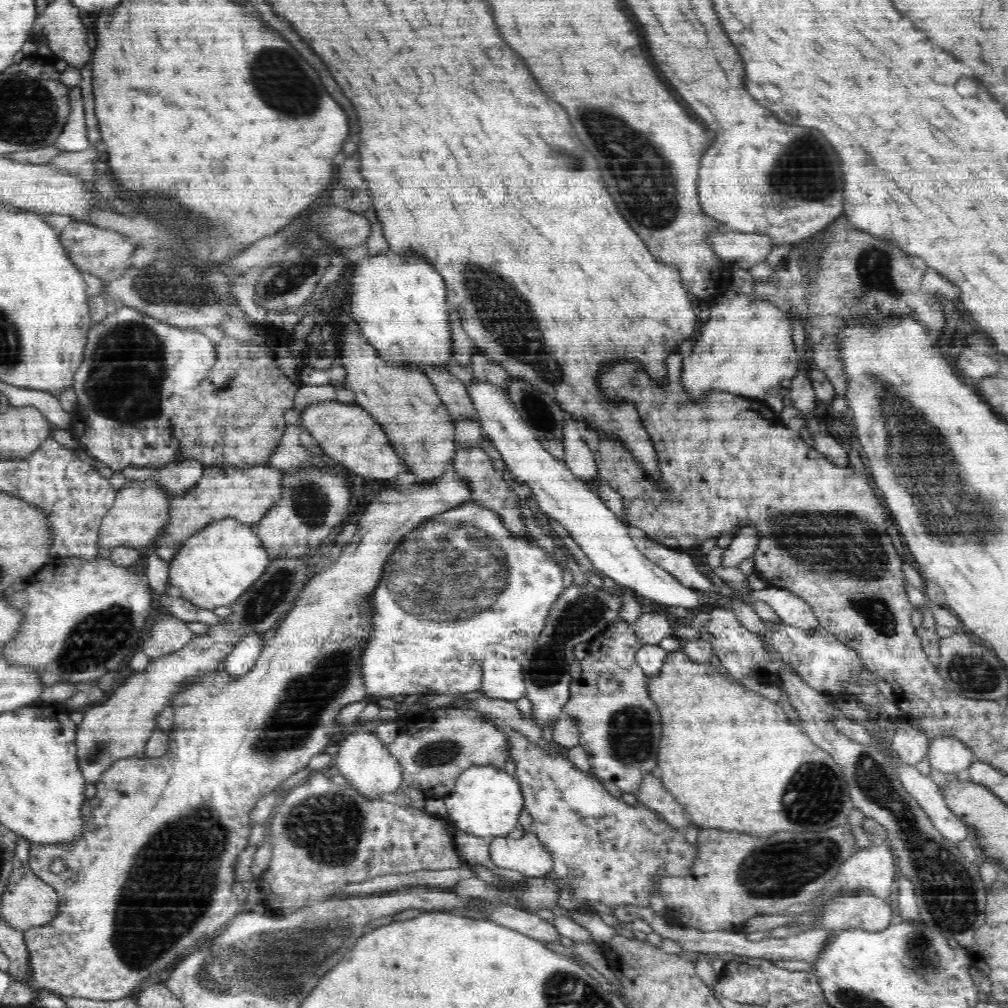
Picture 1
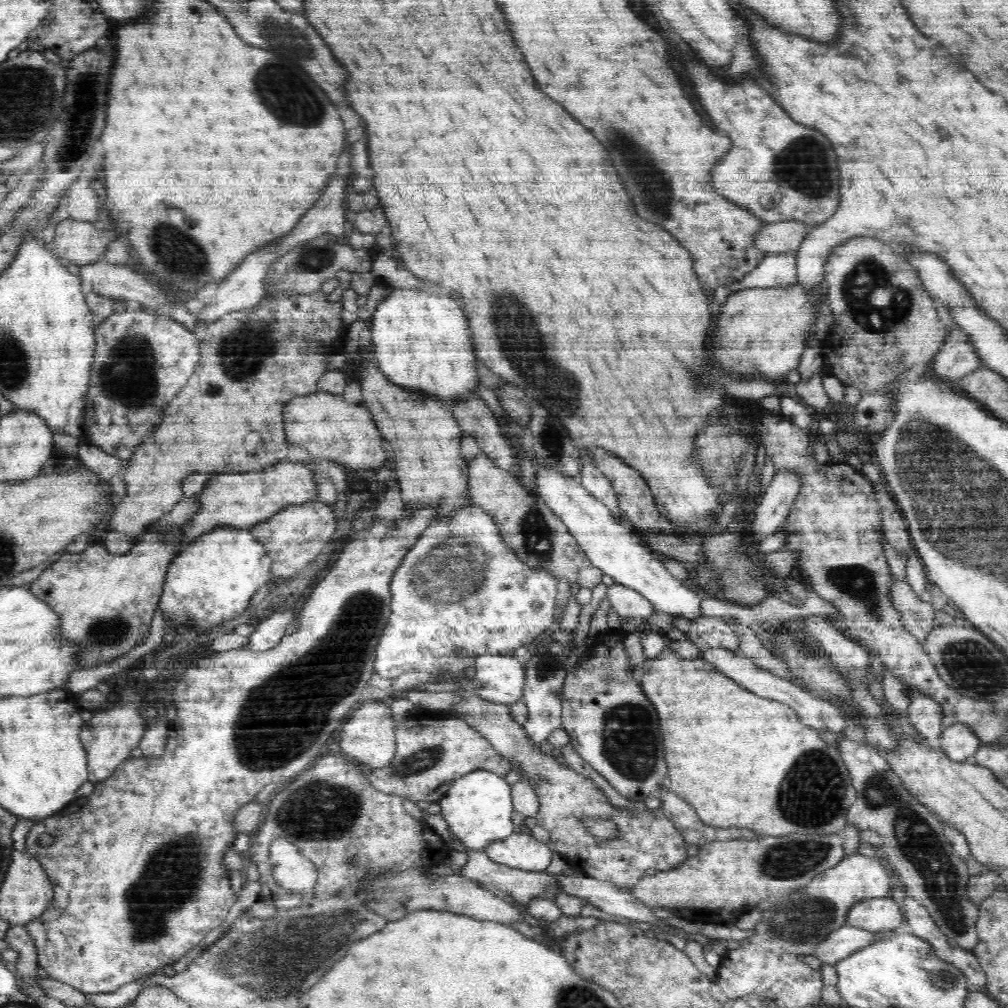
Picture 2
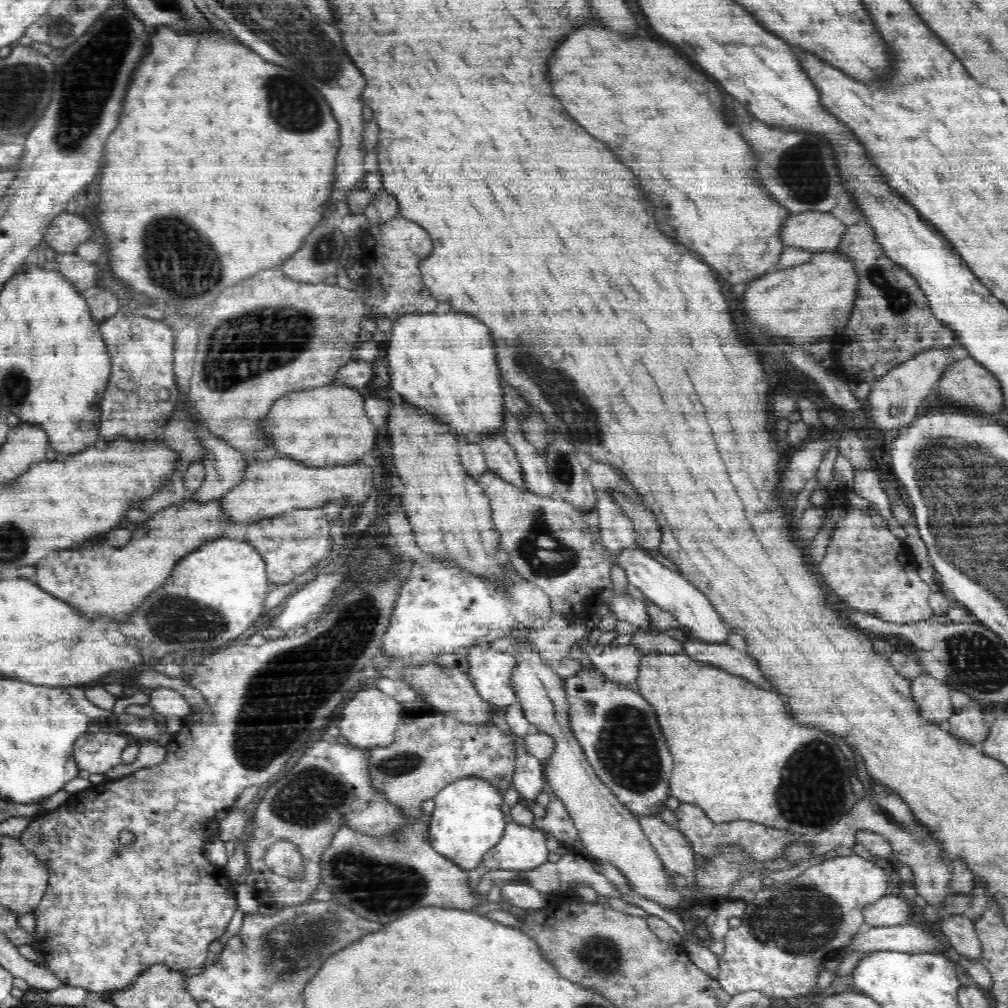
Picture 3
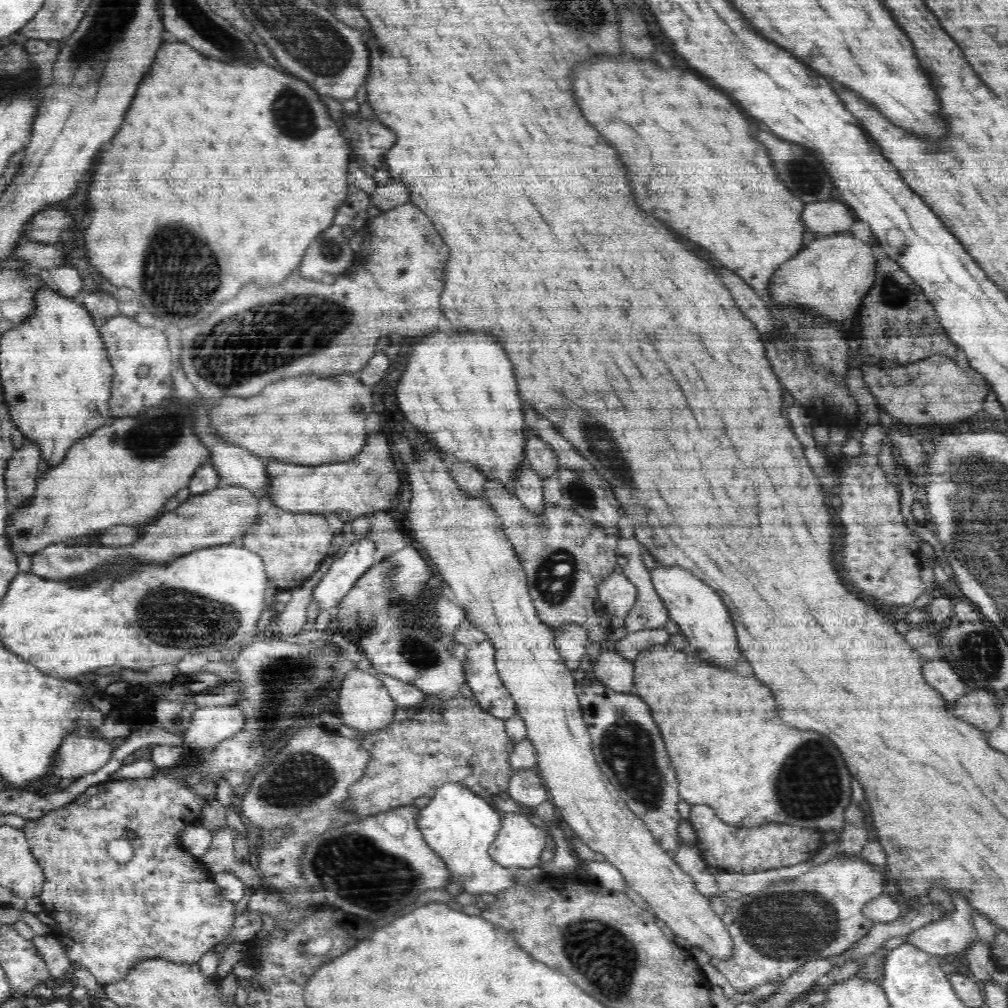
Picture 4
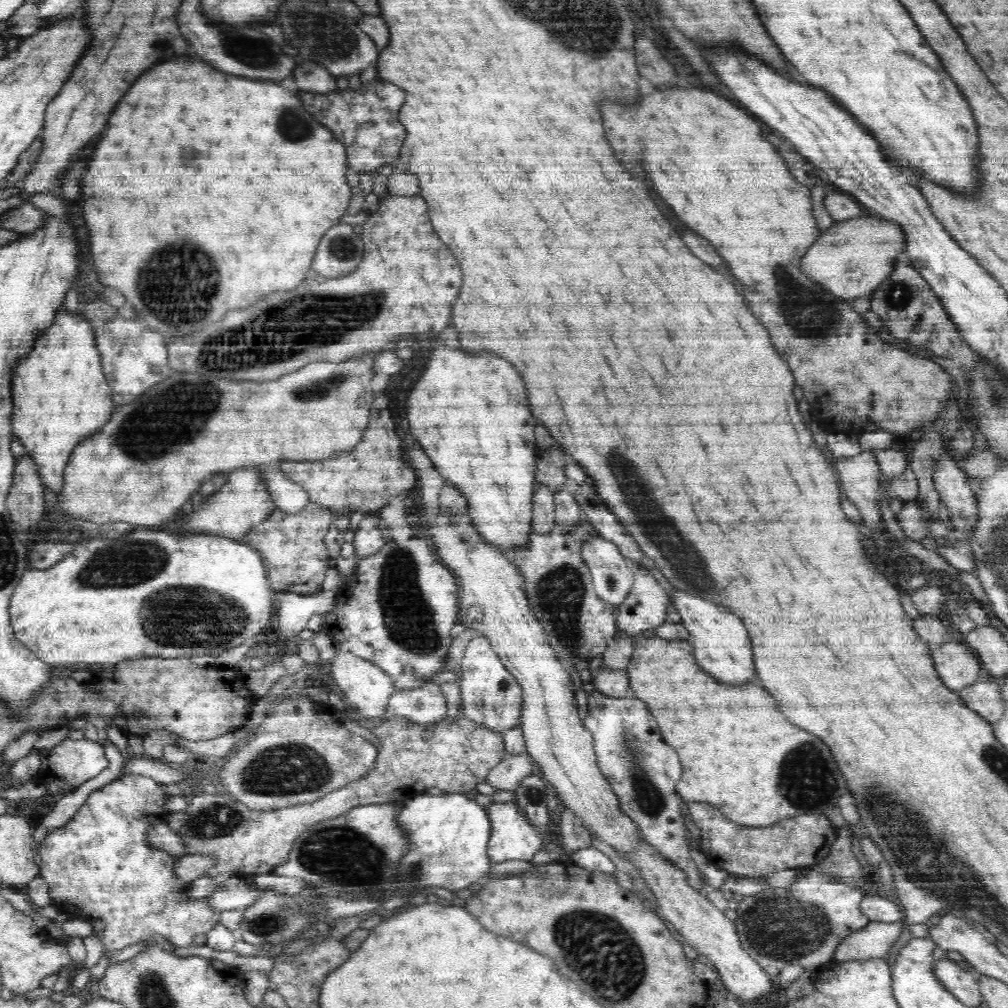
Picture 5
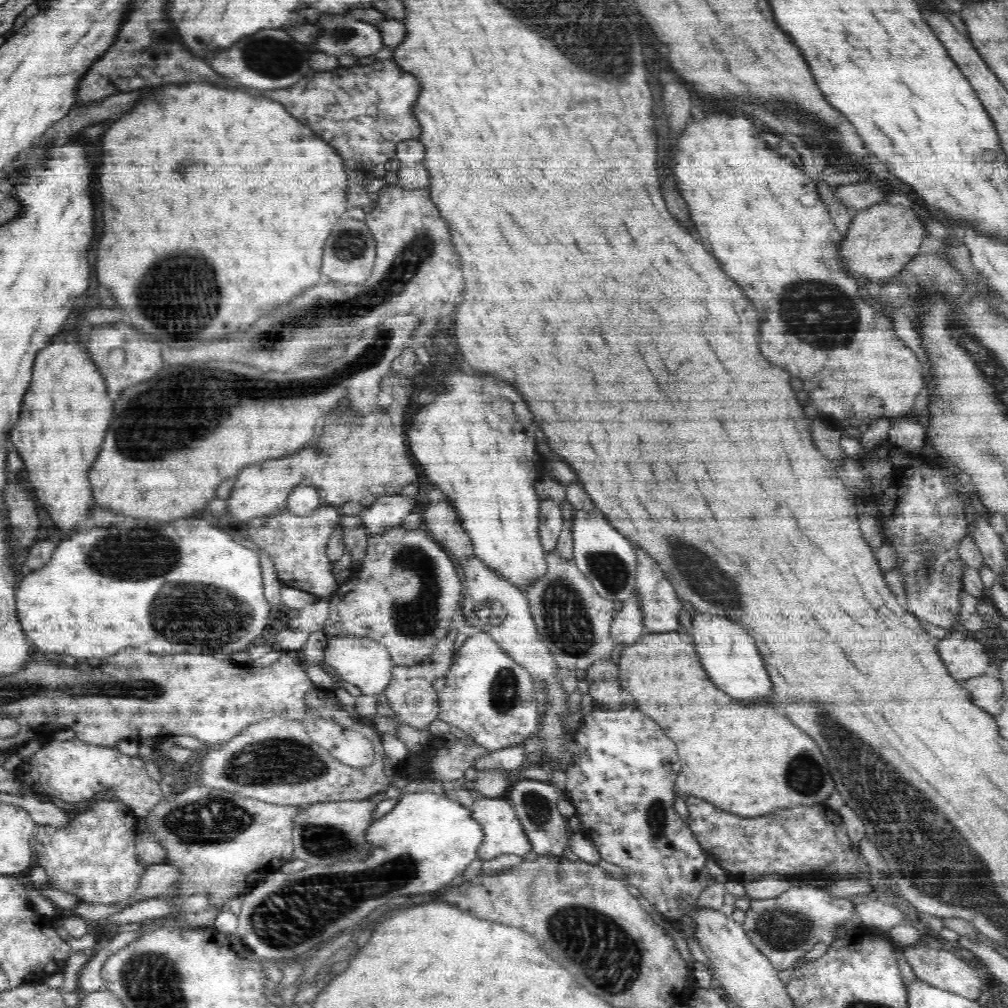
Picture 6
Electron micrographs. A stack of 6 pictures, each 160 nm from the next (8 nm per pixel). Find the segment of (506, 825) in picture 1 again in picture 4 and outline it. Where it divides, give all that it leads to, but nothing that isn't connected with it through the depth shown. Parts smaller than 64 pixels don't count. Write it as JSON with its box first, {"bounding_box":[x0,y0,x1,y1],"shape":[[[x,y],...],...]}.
{"bounding_box":[415,783,515,895],"shape":[[[448,783],[438,788],[429,804],[415,816],[424,840],[446,866],[450,882],[463,886],[464,894],[494,895],[515,883],[512,869],[500,866],[489,855],[490,845],[500,830],[500,813],[484,797],[472,793],[462,783]]]}

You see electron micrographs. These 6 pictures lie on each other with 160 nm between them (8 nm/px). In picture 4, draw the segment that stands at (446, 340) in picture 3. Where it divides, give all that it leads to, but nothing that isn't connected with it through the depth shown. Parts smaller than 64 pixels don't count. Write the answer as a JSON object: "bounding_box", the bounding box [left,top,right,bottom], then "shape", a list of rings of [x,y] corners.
{"bounding_box":[396,332,530,493],"shape":[[[434,332],[434,336],[417,336],[415,341],[410,346],[408,364],[405,364],[396,388],[402,412],[442,452],[450,452],[444,456],[456,456],[458,462],[478,466],[482,470],[479,474],[487,482],[495,482],[503,490],[514,493],[518,484],[518,472],[525,460],[525,444],[530,438],[530,432],[526,428],[512,364],[506,352],[494,340],[490,340],[490,336],[474,336],[472,332]]]}

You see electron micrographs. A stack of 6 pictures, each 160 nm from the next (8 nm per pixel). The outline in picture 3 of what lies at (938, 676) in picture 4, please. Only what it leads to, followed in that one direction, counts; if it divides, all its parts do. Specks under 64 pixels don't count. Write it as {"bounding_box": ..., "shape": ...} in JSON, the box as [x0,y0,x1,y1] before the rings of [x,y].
{"bounding_box":[911,672,956,725],"shape":[[[923,672],[911,682],[914,686],[914,699],[919,711],[928,722],[936,720],[936,724],[945,725],[946,720],[956,711],[952,701],[952,686],[934,679]]]}

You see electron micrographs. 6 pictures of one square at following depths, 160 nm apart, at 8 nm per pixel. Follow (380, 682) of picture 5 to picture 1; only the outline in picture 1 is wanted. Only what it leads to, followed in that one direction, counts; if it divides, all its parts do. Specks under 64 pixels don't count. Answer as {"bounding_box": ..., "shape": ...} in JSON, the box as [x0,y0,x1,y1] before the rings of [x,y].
{"bounding_box":[333,730,403,800],"shape":[[[354,730],[346,736],[346,740],[340,744],[340,752],[336,754],[333,763],[350,784],[353,791],[370,800],[382,800],[382,794],[396,795],[398,788],[402,786],[403,771],[401,765],[394,758],[393,753],[388,752],[384,745],[376,738],[376,734],[368,730]]]}

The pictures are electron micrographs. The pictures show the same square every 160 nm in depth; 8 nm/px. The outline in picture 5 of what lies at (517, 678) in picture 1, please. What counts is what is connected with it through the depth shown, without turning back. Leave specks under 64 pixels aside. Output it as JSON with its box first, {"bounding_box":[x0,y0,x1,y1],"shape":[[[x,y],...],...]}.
{"bounding_box":[461,635,523,734],"shape":[[[482,635],[474,636],[465,647],[461,661],[462,718],[486,727],[486,730],[502,734],[521,724],[523,692],[516,677],[505,667],[501,657],[493,651],[490,641]]]}

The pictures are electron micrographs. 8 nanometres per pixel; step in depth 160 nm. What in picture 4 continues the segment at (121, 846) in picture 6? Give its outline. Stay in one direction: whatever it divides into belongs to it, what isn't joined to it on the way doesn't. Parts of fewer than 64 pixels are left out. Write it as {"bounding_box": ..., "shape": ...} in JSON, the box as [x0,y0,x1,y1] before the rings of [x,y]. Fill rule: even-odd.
{"bounding_box":[21,767,236,985],"shape":[[[168,767],[164,772],[160,774],[154,774],[150,778],[138,778],[138,779],[124,779],[124,780],[109,780],[102,783],[98,783],[82,792],[74,802],[66,804],[65,807],[56,808],[56,810],[50,811],[42,815],[33,821],[26,821],[25,826],[21,829],[28,840],[31,851],[38,864],[42,867],[43,875],[45,876],[42,892],[40,894],[40,903],[42,903],[43,911],[51,916],[58,924],[56,927],[51,928],[50,934],[54,938],[60,940],[64,950],[66,950],[66,958],[70,963],[65,972],[66,976],[71,977],[74,981],[74,968],[81,966],[85,968],[94,976],[94,978],[102,985],[112,984],[115,981],[120,981],[126,976],[127,970],[132,968],[134,964],[142,962],[144,960],[150,960],[150,956],[157,956],[157,958],[164,958],[168,961],[173,961],[176,964],[198,964],[202,960],[202,956],[208,952],[211,948],[216,946],[219,942],[222,942],[228,934],[232,934],[234,930],[234,922],[236,920],[236,903],[222,898],[220,888],[214,883],[214,874],[210,871],[206,871],[204,863],[199,858],[188,853],[186,849],[180,845],[179,837],[181,833],[192,824],[200,824],[197,814],[199,810],[204,806],[204,801],[210,800],[203,798],[192,788],[189,788],[185,783],[185,780],[177,778],[172,767]],[[124,830],[132,830],[136,834],[136,840],[134,840],[134,858],[126,864],[120,864],[116,862],[107,853],[107,844],[112,840],[118,840],[124,836]]]}

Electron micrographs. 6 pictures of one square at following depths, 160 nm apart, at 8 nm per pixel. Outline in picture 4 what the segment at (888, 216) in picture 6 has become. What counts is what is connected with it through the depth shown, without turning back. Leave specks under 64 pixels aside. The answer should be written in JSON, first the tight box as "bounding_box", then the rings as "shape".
{"bounding_box":[772,231,877,320],"shape":[[[851,231],[831,233],[830,236],[814,239],[805,245],[796,256],[787,260],[774,276],[772,292],[775,300],[782,303],[802,304],[818,316],[826,319],[842,320],[854,318],[861,308],[868,292],[875,281],[875,264],[877,259],[872,255],[872,243],[854,237]]]}

